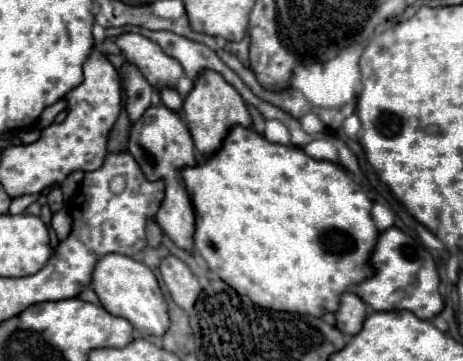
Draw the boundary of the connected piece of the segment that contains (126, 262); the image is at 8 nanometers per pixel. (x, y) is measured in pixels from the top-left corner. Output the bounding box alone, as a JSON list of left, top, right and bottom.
[91,253,169,337]

